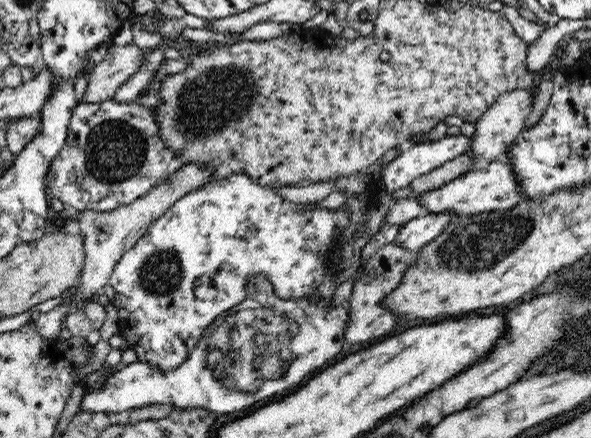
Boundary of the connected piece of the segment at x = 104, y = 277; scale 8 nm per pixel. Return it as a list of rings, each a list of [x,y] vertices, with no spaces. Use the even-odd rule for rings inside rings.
[[[186,165],[130,204],[119,206],[108,212],[94,211],[93,209],[77,212],[77,222],[83,238],[84,266],[82,266],[80,278],[76,282],[74,296],[72,296],[74,299],[63,299],[53,310],[41,314],[36,322],[31,322],[38,329],[38,333],[46,339],[59,339],[69,315],[69,307],[73,304],[77,307],[79,302],[85,304],[94,294],[98,295],[102,292],[104,286],[109,284],[110,275],[122,255],[130,250],[131,246],[134,246],[138,238],[145,234],[150,222],[158,220],[174,202],[186,193],[204,186],[208,180],[210,180],[208,169],[198,165]]]

